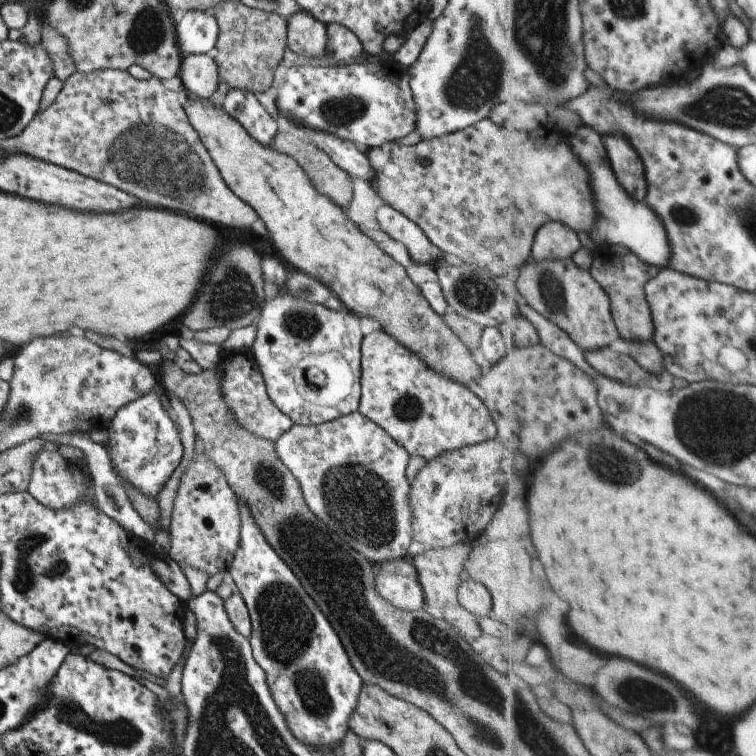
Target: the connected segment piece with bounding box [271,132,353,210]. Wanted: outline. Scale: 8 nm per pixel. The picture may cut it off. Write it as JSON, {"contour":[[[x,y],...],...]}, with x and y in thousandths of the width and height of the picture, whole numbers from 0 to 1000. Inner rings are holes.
{"contour":[[[365,175],[358,196],[364,198],[364,201],[377,204],[377,206],[382,206],[386,212],[390,212],[390,214],[398,220],[398,225],[403,228],[403,233],[409,235],[409,243],[413,243],[414,249],[417,249],[422,257],[433,259],[443,272],[459,278],[459,272],[462,272],[462,267],[464,267],[464,262],[467,262],[467,241],[464,241],[464,235],[462,235],[455,225],[451,225],[451,222],[440,217],[430,201],[425,201],[425,198],[422,198],[419,193],[414,193],[411,188],[396,183],[393,175],[385,176],[386,175]]]}

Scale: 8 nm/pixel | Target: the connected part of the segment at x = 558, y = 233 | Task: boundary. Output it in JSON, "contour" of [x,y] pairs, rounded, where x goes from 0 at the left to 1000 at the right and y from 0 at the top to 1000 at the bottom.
{"contour":[[[721,296],[710,307],[706,320],[706,340],[710,344],[753,344],[769,328],[763,307],[745,296]]]}

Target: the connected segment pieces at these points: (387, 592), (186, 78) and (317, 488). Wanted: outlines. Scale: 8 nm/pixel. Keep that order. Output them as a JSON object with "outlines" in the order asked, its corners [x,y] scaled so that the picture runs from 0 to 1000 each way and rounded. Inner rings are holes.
{"outlines":[[[[520,759],[495,761],[496,783],[528,807],[556,807],[562,804],[556,774],[550,765]]],[[[253,71],[241,77],[234,101],[253,130],[275,132],[288,114],[287,90],[274,71]]],[[[468,544],[426,561],[386,561],[377,574],[364,582],[362,595],[366,608],[382,622],[382,627],[396,640],[406,673],[467,728],[483,735],[495,749],[507,741],[536,735],[546,716],[546,680],[541,669],[542,643],[537,627],[542,603],[504,566],[474,544]]]]}

